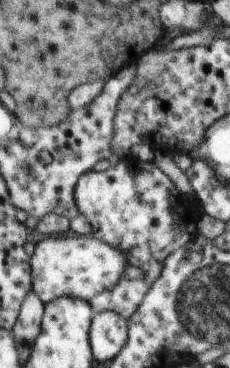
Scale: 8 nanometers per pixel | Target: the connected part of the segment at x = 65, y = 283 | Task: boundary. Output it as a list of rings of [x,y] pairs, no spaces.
[[[93,235],[57,236],[42,239],[30,257],[32,291],[44,304],[61,297],[91,300],[96,294],[109,290],[121,279],[128,266],[126,256],[114,246]]]

